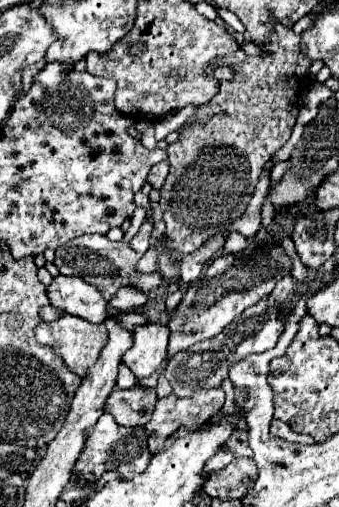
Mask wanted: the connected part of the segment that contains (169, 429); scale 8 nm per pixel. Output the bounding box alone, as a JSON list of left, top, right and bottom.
[145,389,225,455]

